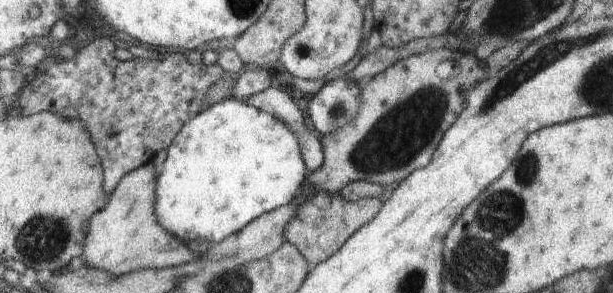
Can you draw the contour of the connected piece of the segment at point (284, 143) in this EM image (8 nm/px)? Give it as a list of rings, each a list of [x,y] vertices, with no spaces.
[[[225,98],[224,100],[218,101],[216,104],[209,105],[207,109],[194,115],[188,122],[184,123],[181,131],[173,138],[173,141],[167,149],[167,158],[165,159],[163,170],[161,174],[156,177],[154,212],[157,221],[161,224],[162,228],[165,228],[170,234],[176,235],[179,239],[182,239],[185,244],[199,238],[206,239],[214,244],[223,241],[223,239],[229,237],[232,233],[239,231],[252,219],[287,205],[298,195],[304,180],[309,174],[302,156],[299,141],[300,139],[297,133],[295,133],[283,120],[277,119],[269,112],[258,110],[256,107],[250,106],[245,102],[241,102],[235,98]]]

